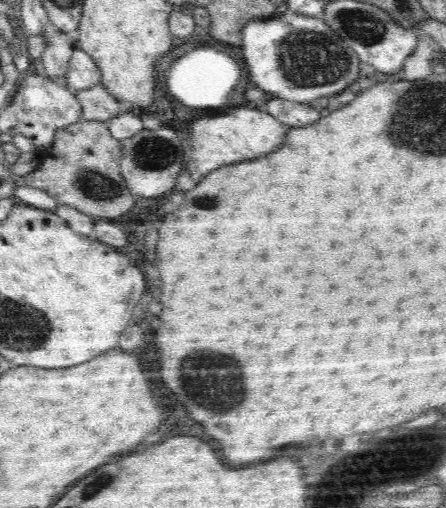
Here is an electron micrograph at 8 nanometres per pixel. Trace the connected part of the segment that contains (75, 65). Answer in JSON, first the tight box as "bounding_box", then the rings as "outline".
{"bounding_box":[63,46,100,90],"outline":[[[78,46],[72,53],[68,64],[68,72],[63,81],[74,90],[86,90],[92,86],[100,85],[100,69],[96,61]]]}

